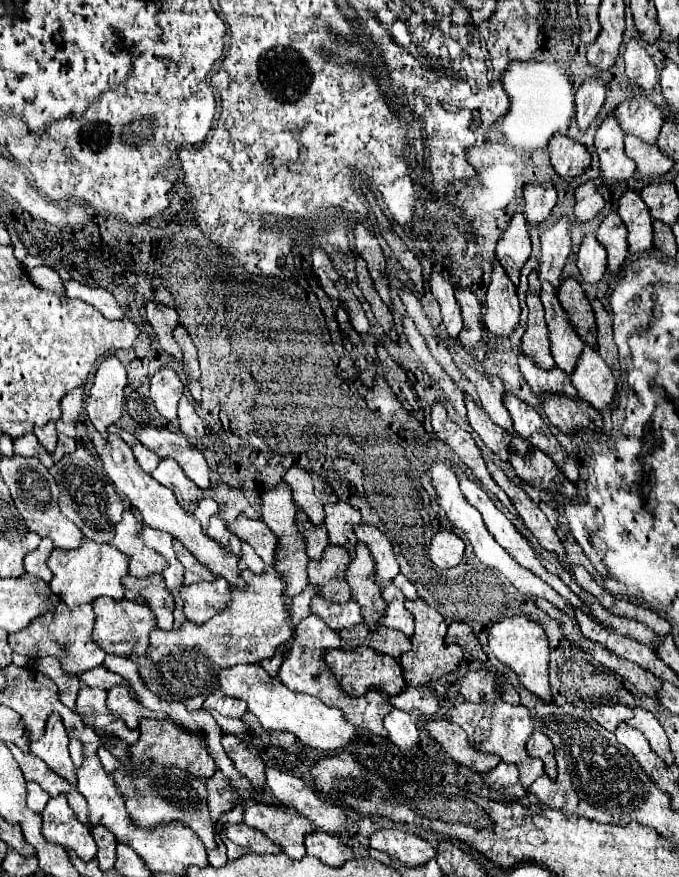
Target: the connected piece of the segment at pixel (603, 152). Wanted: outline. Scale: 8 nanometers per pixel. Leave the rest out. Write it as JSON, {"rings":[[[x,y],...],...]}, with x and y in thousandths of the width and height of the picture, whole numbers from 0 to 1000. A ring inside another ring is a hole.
{"rings":[[[898,129],[878,149],[878,174],[884,179],[887,204],[901,211],[916,204],[928,204],[937,195],[937,186],[919,174],[919,149],[907,129]]]}

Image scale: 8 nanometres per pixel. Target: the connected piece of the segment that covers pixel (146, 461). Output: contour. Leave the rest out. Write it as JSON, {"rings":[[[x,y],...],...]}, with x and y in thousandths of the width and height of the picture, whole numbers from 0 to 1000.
{"rings":[[[180,491],[180,496],[177,496],[189,507],[191,507],[191,512],[197,514],[197,521],[200,521],[200,526],[203,526],[203,530],[215,537],[215,539],[224,539],[230,532],[233,532],[233,528],[236,528],[236,521],[230,519],[230,517],[224,517],[221,512],[215,512],[194,494],[189,494],[189,491]]]}

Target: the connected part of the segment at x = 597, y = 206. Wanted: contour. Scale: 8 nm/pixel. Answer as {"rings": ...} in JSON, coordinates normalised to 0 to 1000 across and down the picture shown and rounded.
{"rings":[[[869,204],[863,209],[854,209],[848,213],[848,236],[845,236],[845,245],[854,250],[854,252],[866,252],[872,247],[878,247],[887,236],[892,234],[890,225],[887,225],[887,218],[881,216],[881,211]]]}

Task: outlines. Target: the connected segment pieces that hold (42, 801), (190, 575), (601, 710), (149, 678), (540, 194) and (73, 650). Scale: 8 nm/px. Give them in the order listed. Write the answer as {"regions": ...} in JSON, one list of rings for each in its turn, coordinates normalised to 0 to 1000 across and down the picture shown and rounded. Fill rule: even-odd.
{"regions":[[[[38,893],[38,920],[41,922],[59,927],[68,920],[71,911],[74,911],[74,906],[65,900],[59,900],[59,895]]],[[[265,628],[262,631],[265,642],[274,647],[271,653],[271,667],[283,667],[283,665],[295,665],[295,662],[312,662],[315,656],[280,631],[280,628]]],[[[901,802],[901,804],[875,804],[872,806],[872,820],[878,820],[890,831],[904,834],[910,824],[931,820],[931,808],[916,804],[916,802]]],[[[401,644],[383,656],[371,653],[368,649],[359,649],[356,656],[359,656],[365,669],[362,669],[362,674],[353,674],[353,672],[342,669],[345,681],[342,681],[342,688],[336,690],[333,697],[321,699],[318,704],[312,704],[300,713],[286,713],[283,708],[274,708],[271,717],[265,717],[265,719],[230,717],[221,724],[218,749],[194,749],[200,756],[206,756],[206,767],[209,767],[212,779],[218,779],[230,790],[236,790],[244,797],[262,797],[277,808],[286,808],[286,811],[297,808],[297,802],[309,792],[309,781],[321,779],[315,774],[321,772],[321,767],[327,763],[336,763],[336,761],[345,761],[345,758],[353,758],[353,756],[383,756],[386,751],[398,751],[404,747],[404,740],[427,729],[427,722],[433,719],[436,710],[442,710],[442,706],[448,706],[459,699],[457,697],[459,681],[471,678],[471,669],[454,667],[442,678],[430,681],[430,690],[424,690],[421,688],[424,678],[421,678],[418,656],[409,653]]],[[[801,206],[801,209],[781,209],[772,213],[772,227],[775,227],[775,250],[784,257],[798,254],[813,236],[819,234],[819,213],[813,211],[813,206]]],[[[85,688],[80,692],[80,697],[68,697],[62,701],[56,701],[41,715],[35,715],[27,722],[18,722],[12,726],[15,740],[27,747],[35,747],[41,751],[56,751],[56,749],[68,749],[68,747],[82,747],[88,749],[88,756],[94,761],[94,765],[100,767],[115,767],[115,765],[130,765],[144,761],[153,754],[153,742],[138,733],[135,729],[135,715],[141,710],[141,701],[135,694],[135,688],[130,690],[115,690],[115,692],[100,692],[97,688]],[[88,738],[97,738],[100,745],[91,745]]]]}

